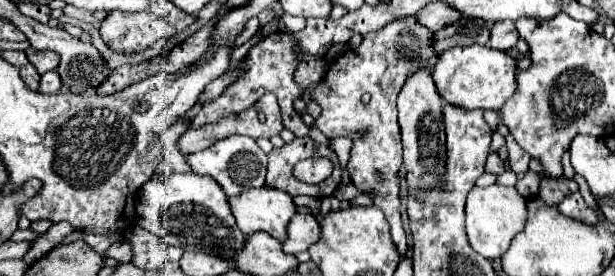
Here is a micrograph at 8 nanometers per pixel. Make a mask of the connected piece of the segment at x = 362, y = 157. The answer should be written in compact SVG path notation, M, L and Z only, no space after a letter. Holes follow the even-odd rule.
M417 16L391 20L381 30L363 36L363 42L351 52L355 58L335 60L311 96L321 106L315 126L325 136L349 136L353 140L347 166L351 180L359 190L375 192L373 204L383 210L401 256L405 256L407 242L399 218L398 171L402 167L403 149L397 122L397 96L409 76L421 68L435 68L439 54L435 52L433 44L435 34L427 26L419 24ZM363 94L371 96L369 104L361 100ZM377 170L381 172L381 182L375 176Z

